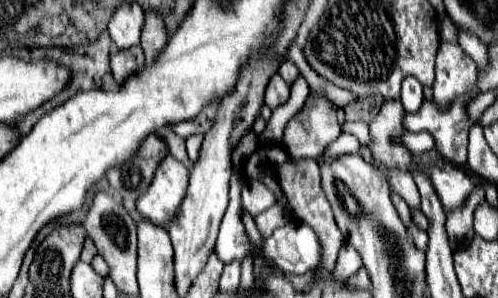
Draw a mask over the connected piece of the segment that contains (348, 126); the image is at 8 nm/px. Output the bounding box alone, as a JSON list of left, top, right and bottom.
[342,122,370,144]

